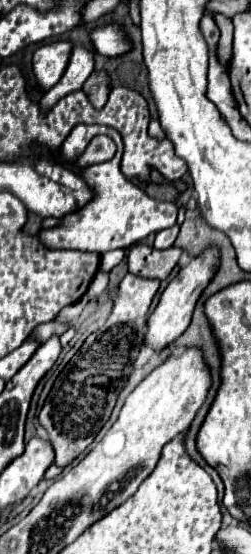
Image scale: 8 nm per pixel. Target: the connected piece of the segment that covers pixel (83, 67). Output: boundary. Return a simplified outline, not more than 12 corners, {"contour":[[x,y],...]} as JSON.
{"contour":[[75,47],[59,83],[39,103],[47,113],[79,91],[93,73],[93,55]]}

